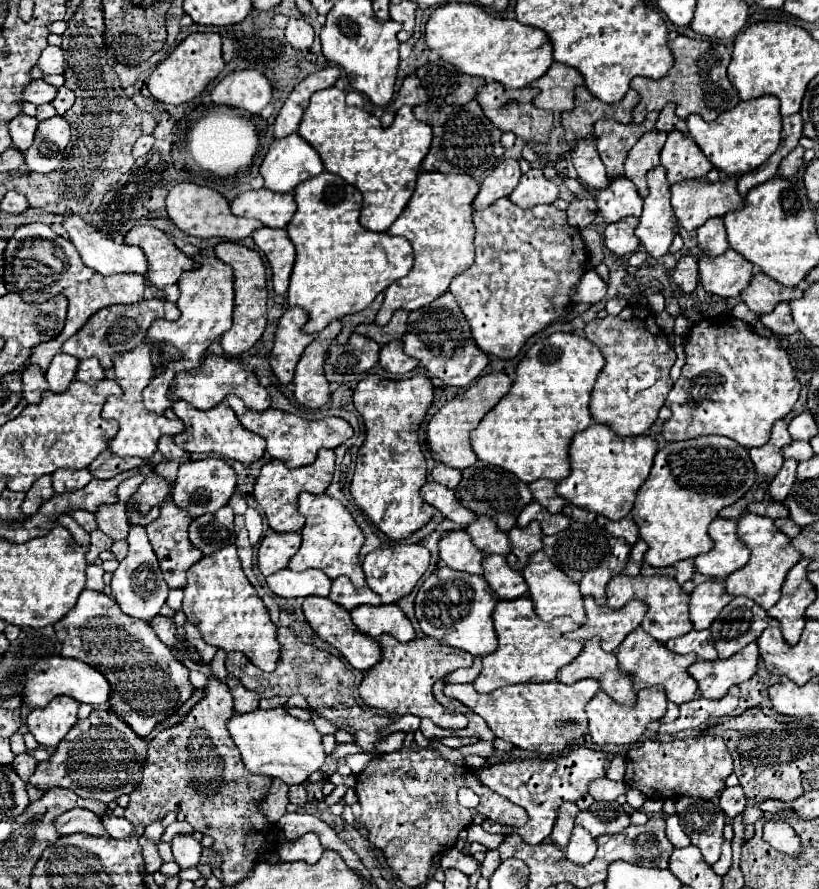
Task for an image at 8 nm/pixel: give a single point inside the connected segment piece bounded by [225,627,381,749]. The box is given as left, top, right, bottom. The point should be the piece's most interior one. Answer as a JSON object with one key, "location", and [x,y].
{"location":[324,680]}

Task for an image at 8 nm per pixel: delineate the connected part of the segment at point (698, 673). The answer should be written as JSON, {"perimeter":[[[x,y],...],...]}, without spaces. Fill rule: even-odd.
{"perimeter":[[[751,643],[729,659],[697,661],[689,667],[689,673],[699,683],[703,697],[721,699],[731,685],[739,685],[753,677],[757,671],[757,659],[759,647],[757,643]]]}

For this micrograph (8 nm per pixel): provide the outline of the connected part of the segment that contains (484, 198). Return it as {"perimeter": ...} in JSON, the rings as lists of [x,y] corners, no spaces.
{"perimeter":[[[505,159],[483,183],[481,191],[473,203],[473,209],[485,209],[501,197],[509,197],[521,179],[521,169],[517,159]]]}

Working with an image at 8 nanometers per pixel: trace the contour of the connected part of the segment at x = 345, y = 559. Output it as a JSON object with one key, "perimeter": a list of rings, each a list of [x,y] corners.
{"perimeter":[[[301,493],[299,495],[299,513],[307,519],[305,527],[301,529],[303,543],[295,557],[289,561],[291,571],[303,571],[303,569],[321,569],[327,577],[337,579],[339,575],[345,575],[351,579],[355,587],[365,585],[365,575],[359,561],[359,551],[363,547],[363,533],[357,527],[353,515],[347,511],[347,507],[329,497],[329,495],[313,495],[313,493]]]}

